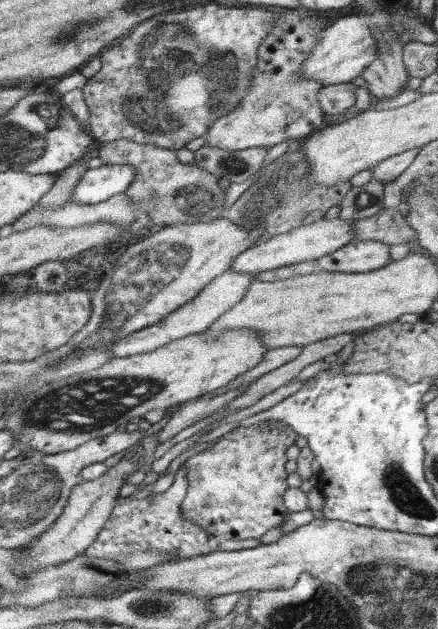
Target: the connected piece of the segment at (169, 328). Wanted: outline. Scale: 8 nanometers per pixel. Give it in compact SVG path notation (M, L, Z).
M232 269L224 271L220 276L216 276L214 280L210 281L210 284L206 284L195 298L180 306L175 312L170 312L157 324L132 332L112 343L112 345L108 345L112 358L126 358L144 352L152 352L174 340L186 338L185 336L192 334L204 333L216 319L244 299L248 293L248 287L255 280L256 276L252 274L241 273Z

